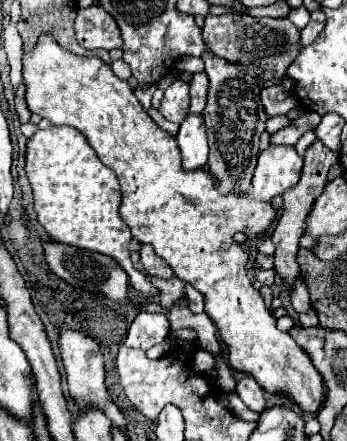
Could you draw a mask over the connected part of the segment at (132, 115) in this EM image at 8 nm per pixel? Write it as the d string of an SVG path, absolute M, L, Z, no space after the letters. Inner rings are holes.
M42 33L42 35L38 37L38 41L36 41L36 45L34 45L34 49L32 49L30 53L22 51L22 73L24 73L26 105L28 105L28 109L30 109L32 113L36 113L36 115L48 119L52 125L70 125L70 127L76 127L76 129L86 137L86 141L90 143L90 147L96 151L96 155L100 157L100 161L102 161L106 167L112 167L112 171L116 173L116 177L118 177L118 181L120 181L120 191L122 191L120 217L128 223L128 227L130 227L134 239L140 241L140 243L150 243L150 245L154 247L154 251L156 251L162 259L166 259L166 263L174 269L174 273L176 273L182 281L188 281L194 289L198 289L198 291L206 297L206 309L204 309L204 311L208 313L208 317L210 317L210 319L214 321L214 325L218 327L218 335L220 335L222 343L226 345L230 365L232 365L236 371L246 371L246 373L250 373L250 375L252 375L266 391L270 391L270 393L280 393L280 391L282 391L282 393L290 395L290 397L298 403L298 407L300 407L302 411L308 411L308 413L318 411L320 405L324 403L324 379L322 379L322 375L314 369L314 365L312 365L308 353L306 353L302 347L298 347L296 341L294 341L288 333L284 333L284 331L280 331L280 329L276 327L276 319L270 315L268 307L264 305L264 301L262 301L262 297L260 297L260 291L256 291L256 289L252 287L252 283L250 283L250 279L248 279L248 275L246 275L246 263L248 263L248 249L246 249L246 247L248 247L248 245L246 245L246 243L244 243L244 245L236 245L236 243L232 241L234 233L238 233L238 231L244 231L248 237L262 235L262 233L268 229L268 225L270 225L270 221L274 219L274 215L276 215L276 211L272 209L272 205L270 205L270 203L254 201L254 199L248 197L248 195L244 195L244 197L236 197L234 193L220 195L220 193L216 191L214 183L212 183L214 179L208 177L208 173L206 173L204 169L198 169L198 171L184 171L182 165L180 165L180 149L178 149L178 145L176 145L176 139L174 139L172 135L168 135L166 131L162 131L162 129L152 121L152 117L150 117L150 115L142 109L142 105L138 103L138 99L136 99L136 95L132 93L130 85L128 85L124 79L116 77L116 75L112 73L110 65L104 63L104 61L100 61L98 57L80 57L80 55L68 53L66 49L62 49L62 47L56 43L56 39L54 39L50 33Z

